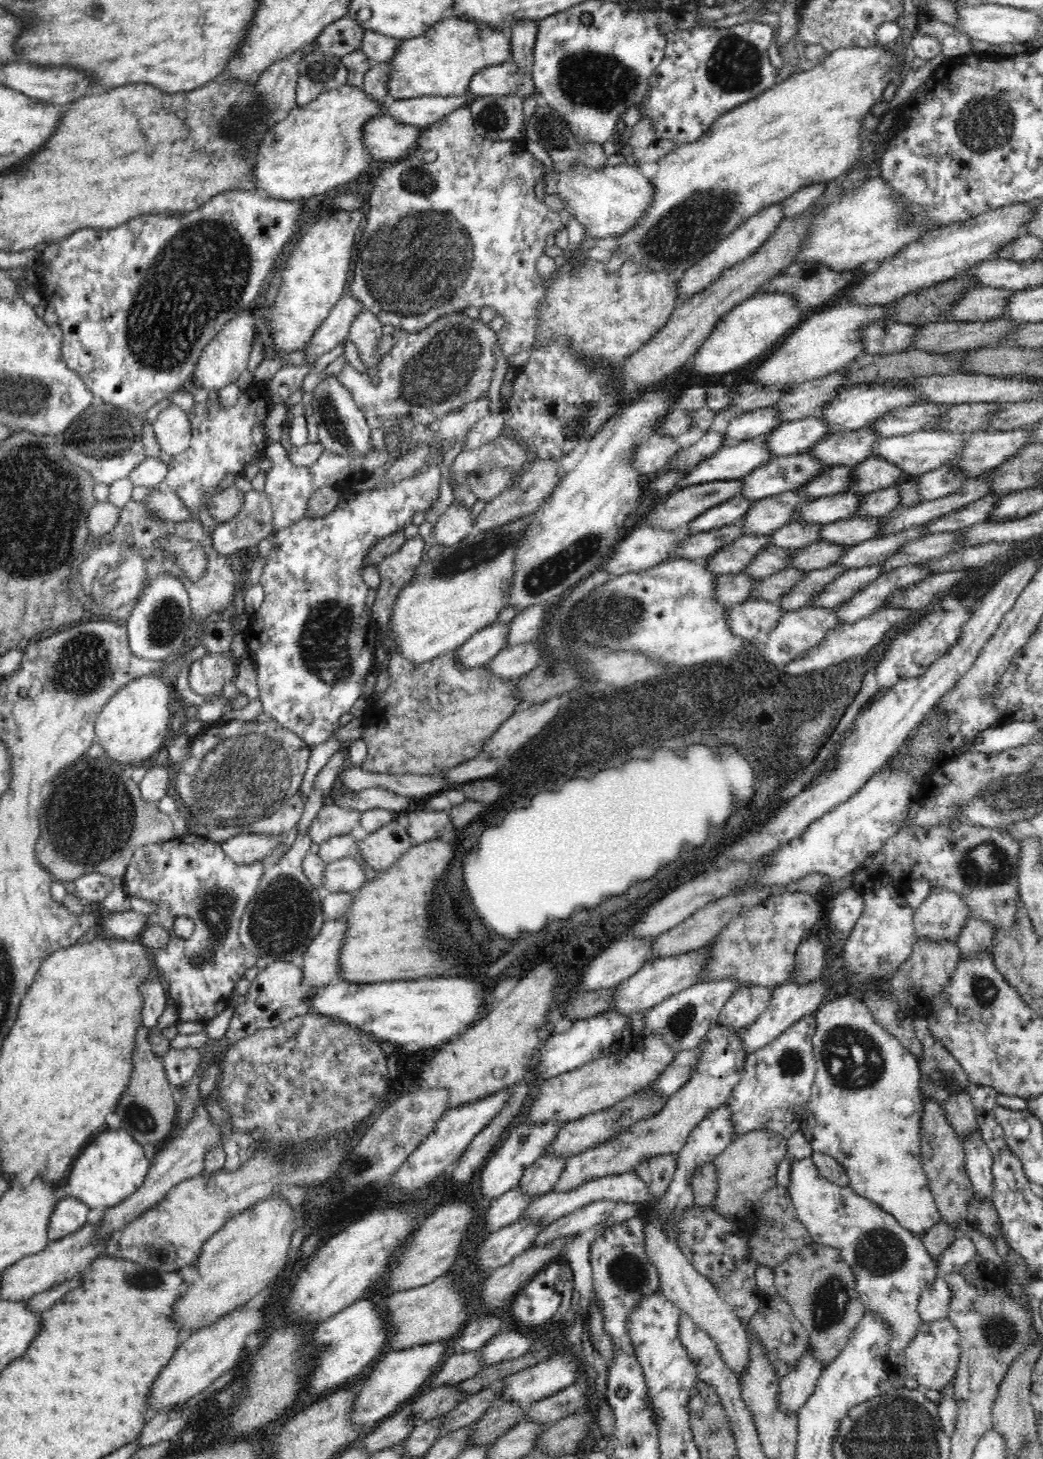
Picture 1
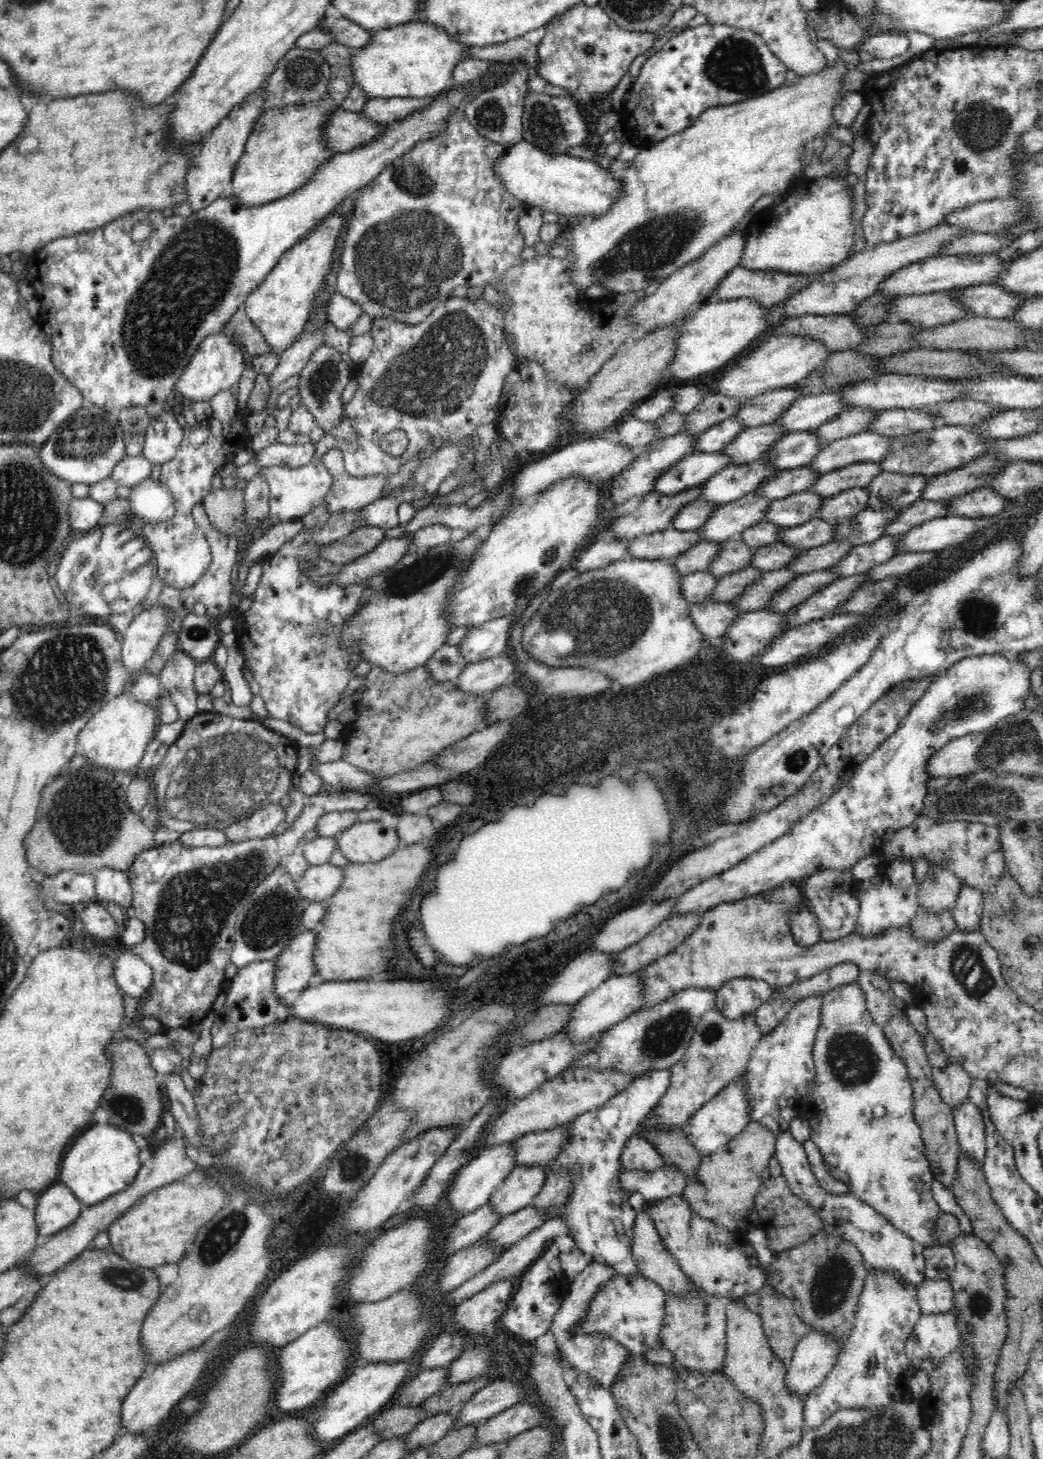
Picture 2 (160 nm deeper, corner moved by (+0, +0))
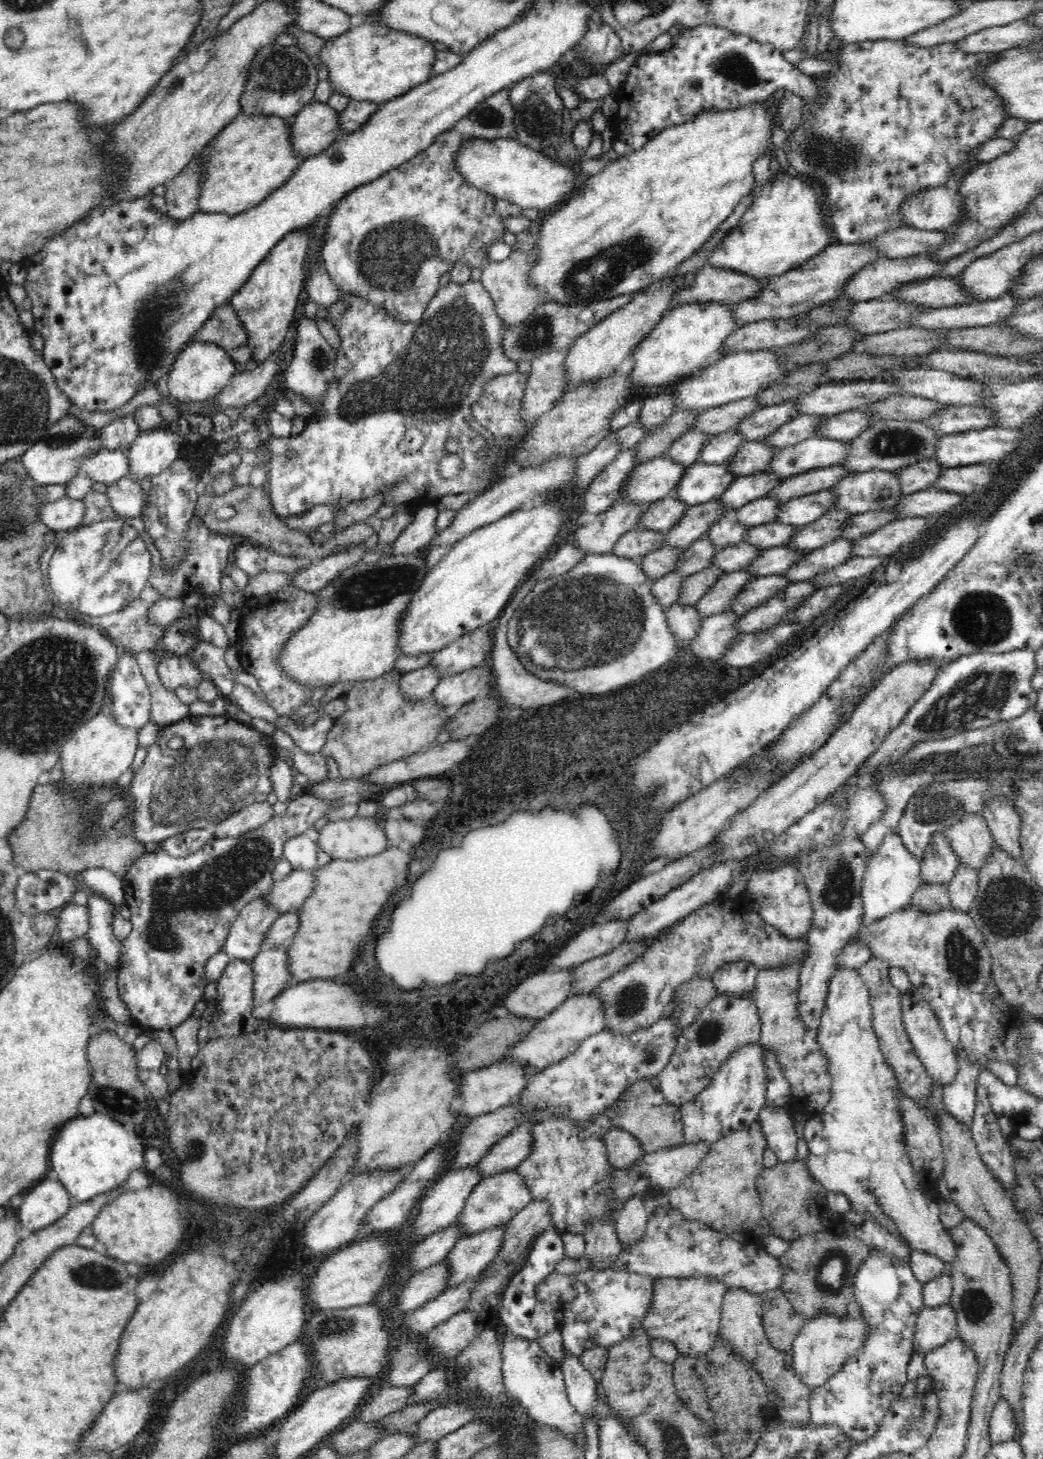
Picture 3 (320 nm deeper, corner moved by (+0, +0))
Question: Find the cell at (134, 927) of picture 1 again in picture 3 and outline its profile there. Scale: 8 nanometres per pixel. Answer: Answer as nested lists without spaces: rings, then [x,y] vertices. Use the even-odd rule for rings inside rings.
[[[71,902],[56,911],[57,933],[62,942],[68,942],[84,936],[89,929],[87,907]]]

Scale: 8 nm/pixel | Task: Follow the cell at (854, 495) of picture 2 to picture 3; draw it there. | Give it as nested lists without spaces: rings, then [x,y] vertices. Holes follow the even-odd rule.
[[[829,490],[806,494],[802,498],[792,498],[780,506],[777,522],[794,527],[810,524],[834,509],[834,502],[836,495]]]

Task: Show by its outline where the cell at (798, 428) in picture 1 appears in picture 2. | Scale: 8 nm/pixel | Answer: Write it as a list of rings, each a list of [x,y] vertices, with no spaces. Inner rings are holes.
[[[775,423],[760,425],[757,427],[746,427],[738,436],[726,444],[721,451],[733,462],[735,465],[744,464],[756,459],[764,459],[767,455],[768,449],[784,434],[790,430],[784,430],[781,424]]]

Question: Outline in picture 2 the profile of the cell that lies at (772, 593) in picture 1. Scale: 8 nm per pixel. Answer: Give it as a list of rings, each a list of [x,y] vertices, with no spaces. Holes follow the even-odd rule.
[[[753,566],[743,568],[718,578],[716,588],[710,594],[710,600],[729,603],[740,596],[745,587],[756,582],[764,571]]]

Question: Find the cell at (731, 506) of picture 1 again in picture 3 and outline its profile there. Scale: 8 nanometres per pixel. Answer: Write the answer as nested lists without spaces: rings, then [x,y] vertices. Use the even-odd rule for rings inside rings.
[[[662,498],[650,504],[650,508],[642,514],[642,520],[638,524],[638,529],[667,531],[680,522],[680,518],[686,514],[688,506],[677,499]]]

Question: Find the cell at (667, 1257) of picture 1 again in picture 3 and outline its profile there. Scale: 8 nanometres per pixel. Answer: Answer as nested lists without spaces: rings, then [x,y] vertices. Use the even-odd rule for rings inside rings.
[[[632,1195],[616,1212],[615,1231],[623,1247],[631,1247],[646,1234],[651,1213],[648,1208],[644,1198]]]

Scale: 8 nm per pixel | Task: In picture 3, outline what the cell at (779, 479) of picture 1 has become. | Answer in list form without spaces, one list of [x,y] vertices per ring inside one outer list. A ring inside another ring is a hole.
[[[696,462],[689,467],[685,467],[684,476],[682,476],[682,480],[678,482],[678,486],[675,488],[677,500],[688,507],[718,500],[730,488],[730,484],[736,478],[738,478],[736,475],[728,472],[725,463],[710,464]]]

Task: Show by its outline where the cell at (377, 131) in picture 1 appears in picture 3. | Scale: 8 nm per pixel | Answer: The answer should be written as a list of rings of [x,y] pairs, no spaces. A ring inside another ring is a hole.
[[[314,100],[305,104],[295,115],[285,117],[292,129],[290,145],[293,145],[293,155],[306,160],[344,136],[338,129],[338,117],[339,113],[327,103]]]

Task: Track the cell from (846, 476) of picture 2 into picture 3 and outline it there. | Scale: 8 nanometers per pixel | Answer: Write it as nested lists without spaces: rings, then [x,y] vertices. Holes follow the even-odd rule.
[[[834,464],[828,467],[816,467],[806,473],[792,475],[770,492],[769,499],[788,502],[792,498],[802,498],[806,494],[814,494],[820,490],[831,490],[832,486],[848,476],[849,470],[841,465]]]

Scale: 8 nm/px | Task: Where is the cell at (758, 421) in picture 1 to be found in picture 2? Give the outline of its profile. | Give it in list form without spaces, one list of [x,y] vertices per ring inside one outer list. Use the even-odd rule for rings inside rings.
[[[730,417],[708,430],[701,432],[695,438],[695,450],[698,452],[718,452],[725,448],[731,440],[734,440],[738,433],[741,433],[746,427],[737,418]]]

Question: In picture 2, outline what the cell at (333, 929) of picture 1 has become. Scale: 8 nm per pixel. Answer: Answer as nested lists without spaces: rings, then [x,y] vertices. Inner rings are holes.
[[[313,930],[296,935],[278,956],[276,964],[276,996],[282,999],[306,990],[316,981],[314,951],[317,933]]]

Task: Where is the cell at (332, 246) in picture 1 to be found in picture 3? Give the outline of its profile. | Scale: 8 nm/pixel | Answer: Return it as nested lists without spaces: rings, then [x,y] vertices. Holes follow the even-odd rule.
[[[287,232],[266,258],[258,263],[250,274],[250,280],[246,281],[228,302],[248,333],[247,346],[257,364],[261,364],[266,358],[270,358],[274,350],[278,350],[290,324],[294,322],[294,317],[298,316],[296,302],[306,280],[303,264],[308,256],[308,248],[310,238],[306,232]]]

